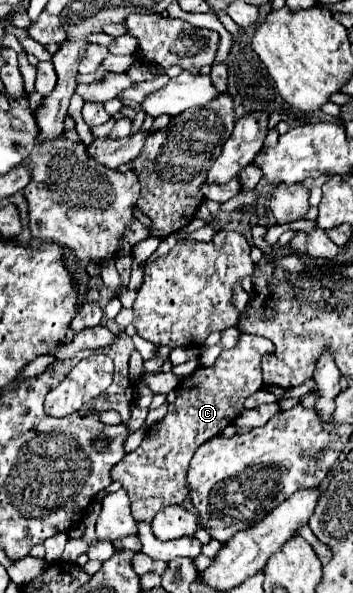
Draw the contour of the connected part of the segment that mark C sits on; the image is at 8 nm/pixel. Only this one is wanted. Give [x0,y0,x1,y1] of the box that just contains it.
[111,334,273,524]

